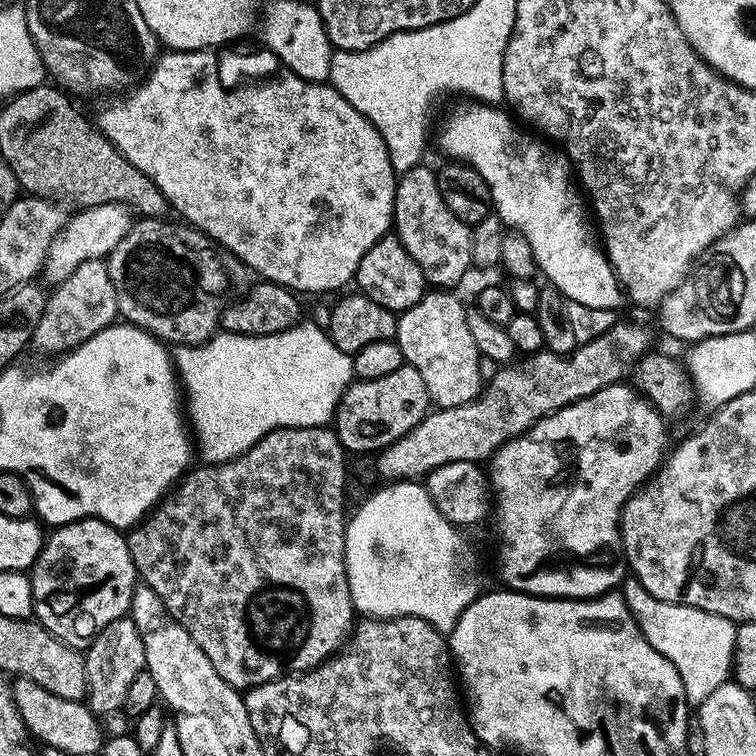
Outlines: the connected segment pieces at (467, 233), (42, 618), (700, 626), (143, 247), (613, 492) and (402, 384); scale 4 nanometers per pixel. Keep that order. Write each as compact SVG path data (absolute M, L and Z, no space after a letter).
M417 166L403 173L396 182L396 201L392 211L394 221L394 236L400 241L401 246L418 262L425 281L440 290L455 289L455 284L463 278L472 268L472 228L461 222L446 206L444 188L436 180L433 169Z
M73 520L71 524L61 524L56 532L47 537L44 549L32 563L30 579L32 582L33 615L37 623L48 632L72 647L83 649L89 645L103 627L115 619L129 615L131 598L138 583L138 573L130 558L128 541L119 528L101 520Z
M634 578L623 581L622 595L625 606L632 612L636 625L642 630L646 642L662 654L678 670L689 705L704 703L718 686L729 683L733 675L733 657L736 654L737 625L718 614L698 610L689 604L671 604L654 598Z
M149 217L135 223L126 238L122 238L116 249L108 253L108 273L114 282L118 313L127 323L151 333L161 343L196 347L216 334L221 315L228 305L247 295L253 286L254 274L236 255L221 248L203 232L183 223L167 224L166 221L164 218Z
M627 383L605 384L594 394L576 400L572 404L557 407L557 412L541 415L538 423L528 431L523 432L515 440L507 440L490 457L490 488L494 493L494 516L496 512L496 532L500 535L500 580L505 589L514 592L525 592L528 596L545 598L563 598L565 600L591 600L597 596L611 593L621 587L626 576L626 561L624 545L620 543L620 511L625 502L659 469L665 459L664 424L665 417L648 403L645 397L639 395L635 387Z
M405 366L394 370L394 374L386 374L386 378L356 380L348 385L347 390L342 394L342 398L336 404L334 417L336 437L342 442L345 453L372 452L371 454L376 454L385 448L389 448L395 440L402 438L407 432L412 432L414 426L422 423L429 411L430 401L426 382L422 382L422 374L418 374L418 370Z

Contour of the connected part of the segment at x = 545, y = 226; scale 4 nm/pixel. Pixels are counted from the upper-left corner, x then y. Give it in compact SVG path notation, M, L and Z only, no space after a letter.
M481 102L466 104L468 105L465 108L460 108L445 118L440 133L437 136L435 133L434 144L436 142L448 155L445 157L449 161L469 164L478 170L478 174L482 174L488 192L492 195L495 215L499 216L500 221L511 231L526 238L536 259L537 269L545 276L544 280L561 293L565 301L594 309L621 309L622 302L625 303L626 300L623 285L612 265L608 263L608 257L594 235L593 225L584 221L582 209L572 208L572 199L575 198L577 189L574 187L574 176L567 159L559 151L548 153L535 135L532 137L524 132L516 132L515 126L512 125L513 117L503 107Z

